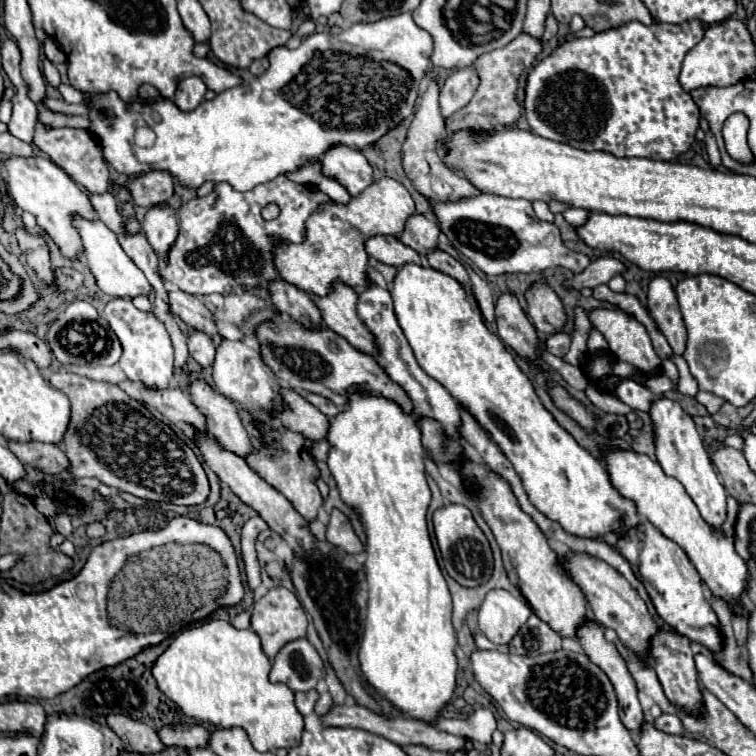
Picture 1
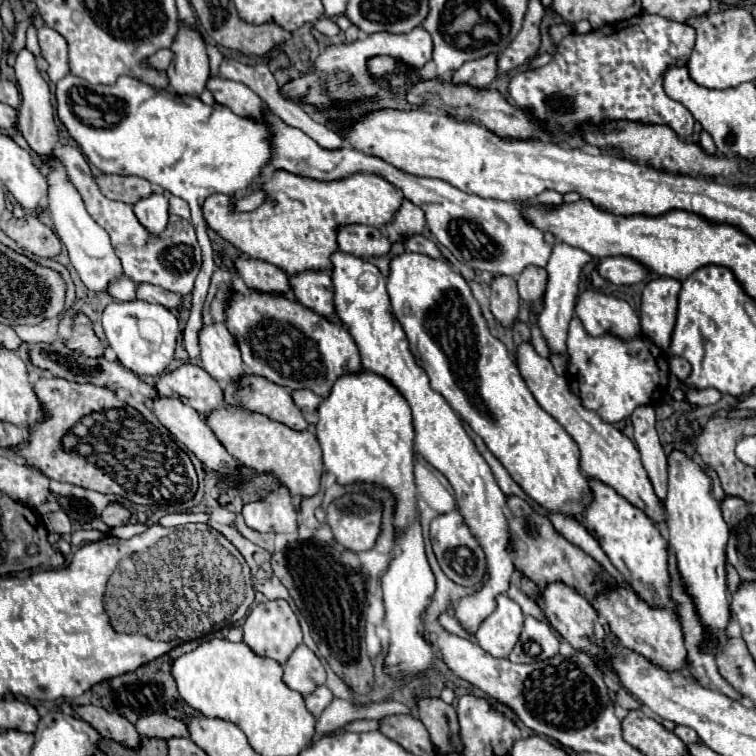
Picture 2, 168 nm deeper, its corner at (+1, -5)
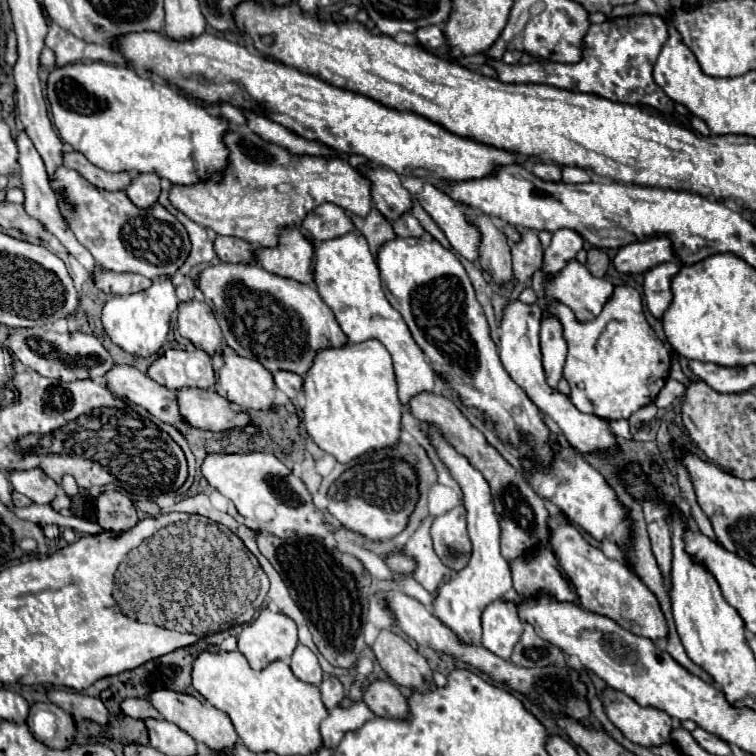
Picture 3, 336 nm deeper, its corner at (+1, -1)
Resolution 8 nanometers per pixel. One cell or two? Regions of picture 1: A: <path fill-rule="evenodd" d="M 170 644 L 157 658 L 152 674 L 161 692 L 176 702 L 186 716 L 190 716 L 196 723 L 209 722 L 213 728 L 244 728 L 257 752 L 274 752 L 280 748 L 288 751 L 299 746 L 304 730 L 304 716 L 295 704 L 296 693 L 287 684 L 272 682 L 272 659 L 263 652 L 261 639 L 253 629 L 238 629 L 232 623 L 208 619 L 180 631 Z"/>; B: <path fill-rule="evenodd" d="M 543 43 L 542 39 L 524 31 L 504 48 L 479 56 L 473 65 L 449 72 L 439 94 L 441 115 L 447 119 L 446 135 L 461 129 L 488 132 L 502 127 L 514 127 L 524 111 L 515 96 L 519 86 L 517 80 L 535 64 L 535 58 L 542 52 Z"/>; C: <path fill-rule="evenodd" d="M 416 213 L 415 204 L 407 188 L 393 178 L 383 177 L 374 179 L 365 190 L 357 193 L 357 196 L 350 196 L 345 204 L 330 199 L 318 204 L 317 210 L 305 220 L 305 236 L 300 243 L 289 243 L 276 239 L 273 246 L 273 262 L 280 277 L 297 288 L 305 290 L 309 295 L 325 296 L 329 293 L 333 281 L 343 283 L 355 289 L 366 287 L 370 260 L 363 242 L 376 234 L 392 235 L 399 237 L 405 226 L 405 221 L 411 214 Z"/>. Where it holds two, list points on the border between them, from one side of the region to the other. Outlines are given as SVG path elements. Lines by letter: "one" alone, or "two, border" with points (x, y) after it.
A: one
B: two, border (472, 66), (475, 68), (479, 78), (478, 85), (471, 99), (447, 120)
C: one

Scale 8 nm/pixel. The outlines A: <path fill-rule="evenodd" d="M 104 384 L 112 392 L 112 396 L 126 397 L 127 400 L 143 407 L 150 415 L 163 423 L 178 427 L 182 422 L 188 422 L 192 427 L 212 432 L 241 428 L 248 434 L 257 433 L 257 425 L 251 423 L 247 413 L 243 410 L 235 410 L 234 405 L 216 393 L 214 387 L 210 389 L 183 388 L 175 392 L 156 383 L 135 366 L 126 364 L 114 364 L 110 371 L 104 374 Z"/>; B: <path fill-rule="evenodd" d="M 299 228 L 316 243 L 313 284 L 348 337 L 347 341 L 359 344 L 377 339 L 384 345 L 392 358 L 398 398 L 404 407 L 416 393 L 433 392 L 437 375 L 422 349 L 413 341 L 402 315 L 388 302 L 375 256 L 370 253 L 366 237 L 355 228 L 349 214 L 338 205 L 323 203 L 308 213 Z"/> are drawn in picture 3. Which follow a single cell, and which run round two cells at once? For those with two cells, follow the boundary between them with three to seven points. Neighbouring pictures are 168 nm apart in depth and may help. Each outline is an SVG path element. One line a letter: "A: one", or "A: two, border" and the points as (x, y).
A: two, border (175, 392), (179, 414), (185, 421)
B: two, border (354, 229), (348, 230), (334, 238), (321, 240), (316, 244)

